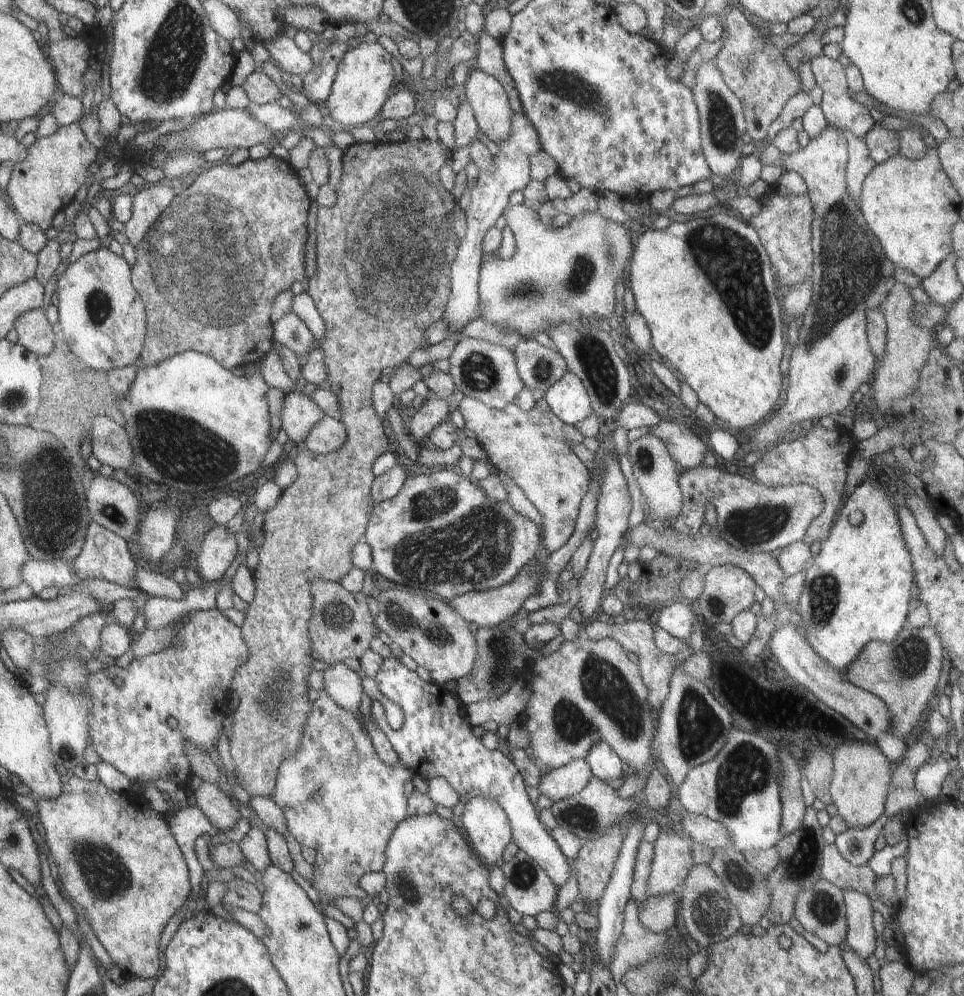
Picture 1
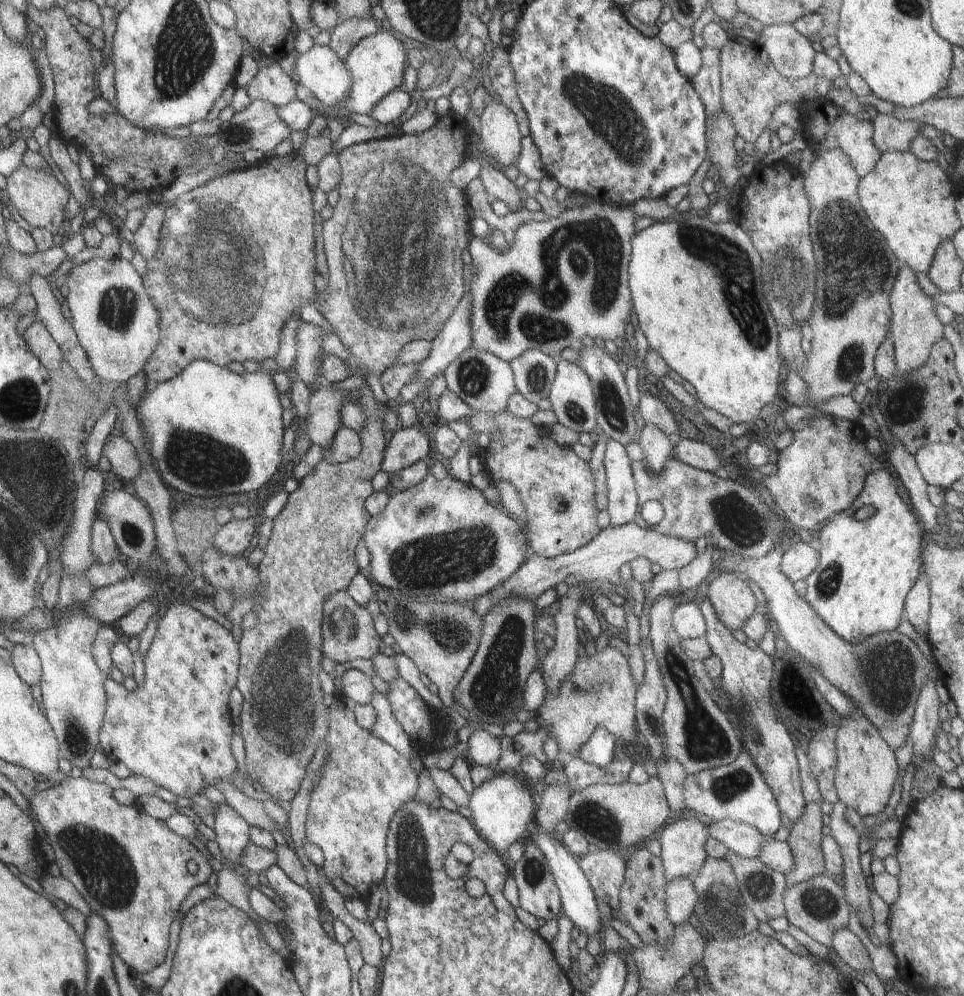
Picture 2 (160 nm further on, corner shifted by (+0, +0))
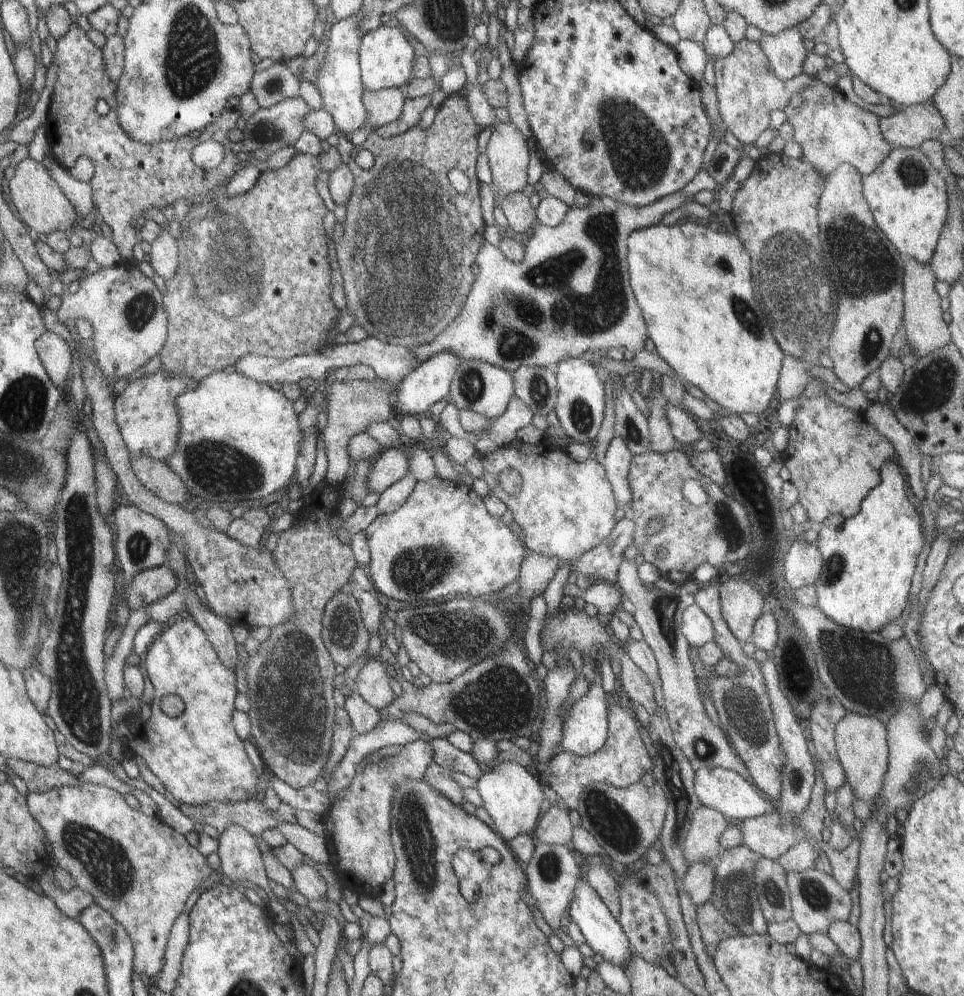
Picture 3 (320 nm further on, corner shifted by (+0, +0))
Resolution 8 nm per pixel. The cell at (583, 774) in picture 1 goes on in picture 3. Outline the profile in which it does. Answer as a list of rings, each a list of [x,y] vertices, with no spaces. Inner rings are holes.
[[[552,805],[537,822],[535,833],[540,843],[571,846],[572,823],[568,812]]]

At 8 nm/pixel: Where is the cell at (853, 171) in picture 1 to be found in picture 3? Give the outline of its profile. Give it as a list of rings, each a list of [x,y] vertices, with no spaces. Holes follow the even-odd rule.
[[[818,76],[807,87],[795,92],[783,110],[793,126],[793,140],[800,144],[803,157],[824,177],[843,163],[851,164],[861,175],[876,170],[894,148],[882,136],[879,118],[852,103],[836,86],[827,85]]]

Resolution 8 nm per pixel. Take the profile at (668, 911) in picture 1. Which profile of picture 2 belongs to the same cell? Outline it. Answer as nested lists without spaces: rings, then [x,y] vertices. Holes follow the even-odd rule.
[[[678,877],[667,884],[665,909],[669,921],[678,927],[685,923],[695,912],[699,894],[695,889],[693,877]]]

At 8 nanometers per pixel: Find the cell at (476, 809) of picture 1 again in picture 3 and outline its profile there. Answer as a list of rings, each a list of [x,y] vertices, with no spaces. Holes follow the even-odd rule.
[[[515,761],[494,764],[480,775],[476,790],[482,797],[483,807],[494,820],[498,834],[506,843],[519,834],[535,830],[545,794],[542,793],[540,782],[524,766]]]

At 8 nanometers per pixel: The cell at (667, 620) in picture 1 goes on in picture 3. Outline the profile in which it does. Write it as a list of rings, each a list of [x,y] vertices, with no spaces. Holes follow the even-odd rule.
[[[694,602],[683,612],[681,629],[690,647],[701,647],[715,637],[713,622]]]

